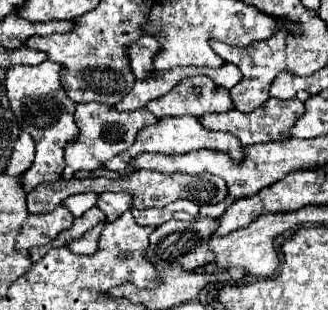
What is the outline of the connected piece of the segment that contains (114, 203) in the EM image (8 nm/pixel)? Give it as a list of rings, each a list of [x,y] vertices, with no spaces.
[[[128,192],[120,194],[100,194],[98,196],[98,208],[106,214],[108,222],[114,222],[122,212],[132,208],[132,196]]]

